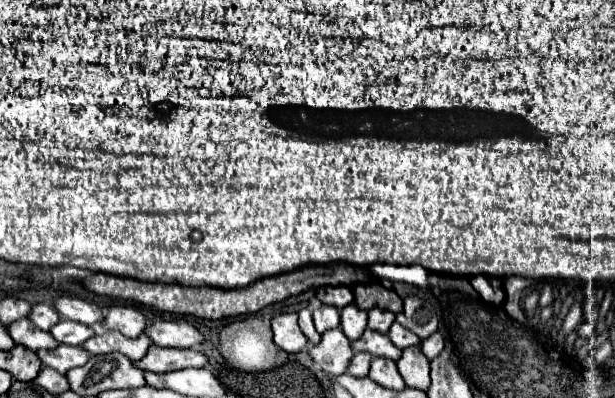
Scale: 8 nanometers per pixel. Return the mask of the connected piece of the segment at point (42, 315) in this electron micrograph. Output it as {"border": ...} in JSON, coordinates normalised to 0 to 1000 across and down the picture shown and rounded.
{"border":[[[57,764],[57,769],[50,774],[50,784],[47,784],[47,804],[50,804],[60,824],[80,834],[80,829],[93,814],[96,789],[93,789],[93,779],[86,779],[86,769],[80,769],[80,764]]]}

